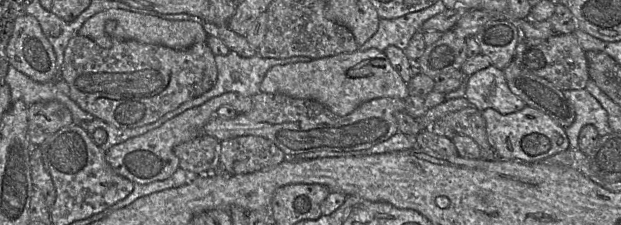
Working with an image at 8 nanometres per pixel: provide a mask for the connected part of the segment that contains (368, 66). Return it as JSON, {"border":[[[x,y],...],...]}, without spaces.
{"border":[[[376,48],[274,66],[266,73],[260,90],[262,93],[315,100],[340,116],[351,113],[360,104],[372,99],[392,97],[405,100],[409,96],[408,84],[393,68],[385,53]]]}

